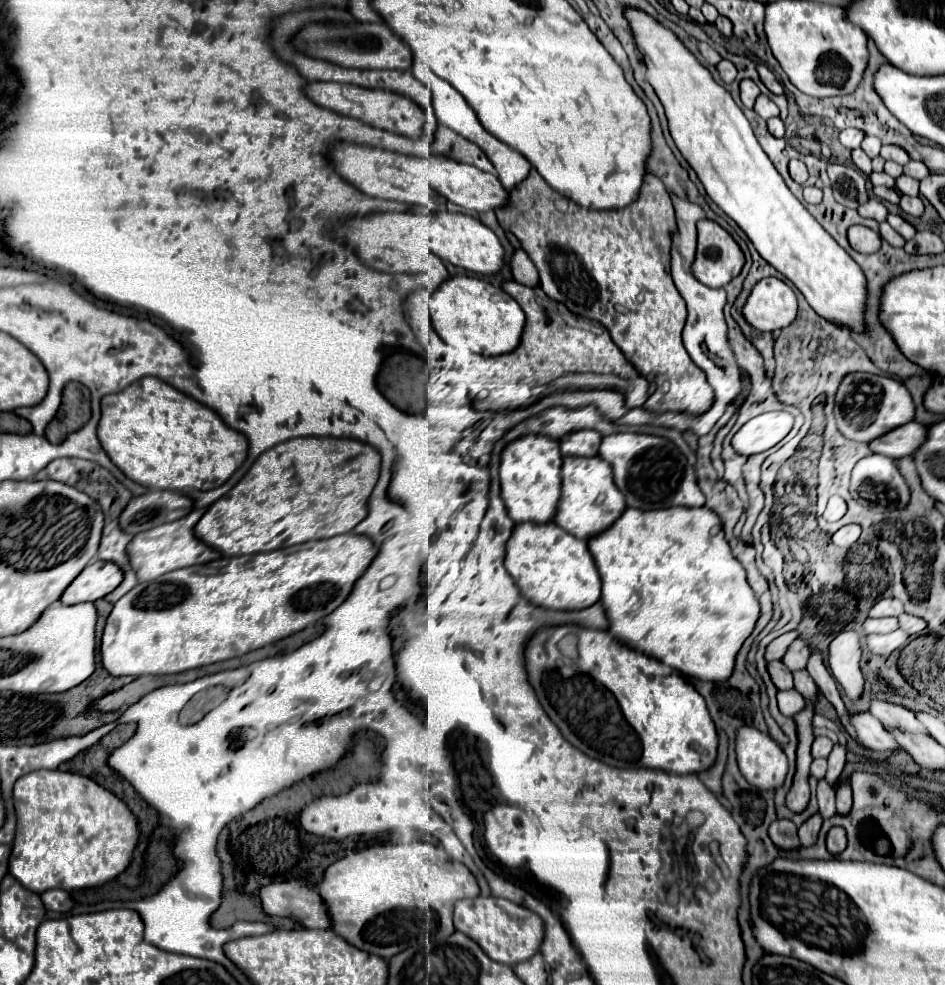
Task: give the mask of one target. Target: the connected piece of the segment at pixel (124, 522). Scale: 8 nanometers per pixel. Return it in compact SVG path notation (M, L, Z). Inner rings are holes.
M148 491L140 497L132 497L120 515L120 529L126 533L142 533L152 527L186 517L194 509L194 501L188 495L174 491Z

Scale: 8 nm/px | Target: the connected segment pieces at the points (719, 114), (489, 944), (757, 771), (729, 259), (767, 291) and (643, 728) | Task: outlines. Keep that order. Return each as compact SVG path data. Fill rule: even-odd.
M634 7L624 9L624 19L628 21L634 33L638 51L644 57L646 79L654 87L656 95L664 105L672 139L680 149L680 153L684 155L684 159L690 163L690 167L698 173L708 197L744 229L744 233L750 237L758 253L802 291L810 307L820 317L824 317L826 321L838 327L850 329L854 333L866 333L864 311L866 311L866 299L868 299L868 281L864 271L824 231L824 227L808 213L808 209L792 195L792 191L786 187L784 179L772 165L772 161L762 151L760 143L752 133L748 119L744 117L740 107L734 103L732 95L714 81L712 73L696 59L696 55L658 19Z
M476 897L458 901L454 909L454 925L456 931L472 937L490 959L506 965L516 965L530 959L544 941L544 921L538 913L526 909L524 905L498 897Z
M742 727L736 737L736 755L738 767L750 785L764 791L774 791L784 785L788 759L780 745L766 733Z
M702 219L698 225L698 253L694 261L696 279L708 287L724 287L740 275L744 253L732 235L716 221Z
M778 277L758 281L744 305L744 317L758 331L776 331L788 327L794 321L796 311L796 293Z
M572 625L540 629L528 641L524 657L530 683L538 693L540 705L556 723L564 739L588 757L594 757L612 767L660 769L674 775L696 775L714 765L718 755L716 725L708 713L708 707L704 705L704 699L700 697L700 693L696 693L694 685L684 675L676 673L672 667L642 653L630 651L626 645L614 641L608 631L582 629ZM568 637L576 639L576 655L564 655L562 651L562 641ZM582 673L584 681L572 681L572 677Z

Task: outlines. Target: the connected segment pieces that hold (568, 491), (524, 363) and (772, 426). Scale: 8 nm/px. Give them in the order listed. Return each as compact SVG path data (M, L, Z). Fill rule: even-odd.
M564 457L562 461L562 497L558 503L558 513L554 523L560 525L564 531L574 535L576 539L590 539L608 529L612 523L598 523L602 511L624 511L624 497L616 485L612 485L612 469L600 457Z
M516 281L504 283L504 291L510 293L518 305L526 313L526 327L522 335L522 343L512 353L500 355L500 357L474 357L472 375L468 379L468 385L472 391L491 391L497 394L497 403L490 403L488 399L476 399L474 407L478 411L510 411L510 409L523 408L535 401L532 395L533 389L547 387L556 377L568 375L568 373L614 373L628 383L634 383L636 389L624 391L626 407L640 407L648 397L648 381L636 373L636 369L626 361L622 351L614 345L608 331L592 333L582 327L578 327L578 317L572 319L570 311L564 309L564 305L552 301L548 295L540 295L540 291L530 289L526 285L520 285ZM516 373L522 382L516 385Z
M768 411L746 421L732 437L732 447L742 455L752 455L774 447L792 429L794 417L786 411Z

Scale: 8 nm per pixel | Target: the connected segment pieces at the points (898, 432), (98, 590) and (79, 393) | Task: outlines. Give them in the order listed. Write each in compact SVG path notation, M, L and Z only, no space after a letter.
M910 421L908 425L902 425L892 433L886 433L884 437L878 437L876 441L872 441L870 449L890 459L912 457L914 451L926 441L926 435L928 435L928 429L924 425Z
M94 561L72 585L62 593L60 601L64 605L76 605L84 601L96 601L106 597L110 591L114 591L122 583L122 571L118 565L112 565L110 561Z
M68 383L62 393L62 405L56 421L46 429L52 443L62 443L68 433L78 431L90 419L90 391L82 383Z

